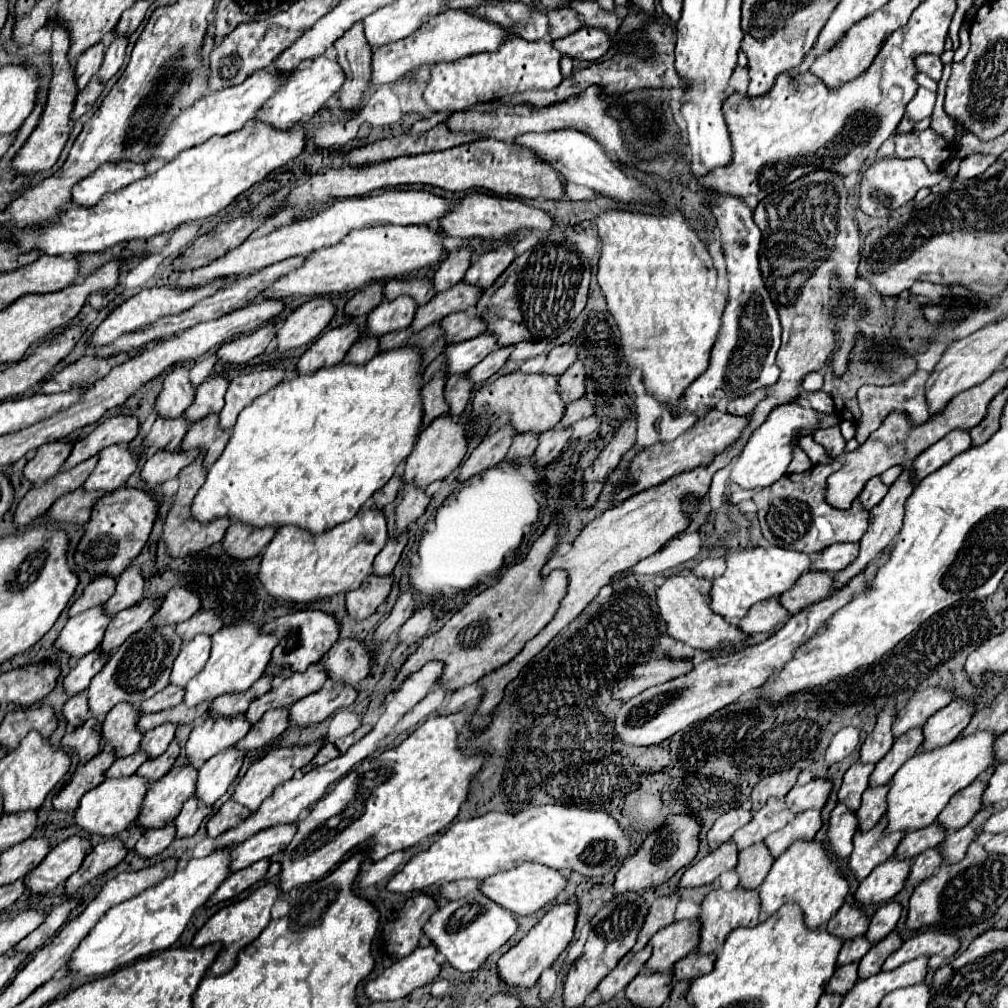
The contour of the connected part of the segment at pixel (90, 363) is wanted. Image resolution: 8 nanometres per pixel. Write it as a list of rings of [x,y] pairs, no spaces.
[[[132,351],[132,355],[118,355],[114,359],[90,359],[90,355],[84,355],[82,359],[78,359],[76,363],[64,367],[60,373],[50,375],[42,387],[38,389],[38,393],[50,395],[50,393],[62,393],[62,391],[72,391],[76,387],[90,387],[94,385],[98,379],[106,377],[110,373],[110,369],[122,361],[126,361],[128,357],[138,355],[140,351]]]

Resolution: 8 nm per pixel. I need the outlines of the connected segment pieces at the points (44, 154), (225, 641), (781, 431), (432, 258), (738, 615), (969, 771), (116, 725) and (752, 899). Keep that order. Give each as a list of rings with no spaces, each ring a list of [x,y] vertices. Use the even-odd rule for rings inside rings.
[[[58,25],[54,27],[54,33],[52,33],[52,51],[50,51],[50,57],[52,57],[52,87],[50,87],[50,93],[48,93],[48,103],[46,103],[46,109],[44,109],[44,115],[36,127],[36,131],[30,135],[30,139],[24,143],[24,147],[18,151],[16,159],[14,159],[14,169],[18,173],[38,173],[38,171],[48,171],[60,157],[66,141],[68,141],[68,135],[72,131],[72,109],[74,109],[74,101],[76,101],[76,95],[78,95],[78,85],[76,85],[76,79],[74,79],[74,63],[68,59],[68,49],[70,49],[70,35],[68,35],[68,29]]]
[[[242,621],[232,627],[222,627],[212,635],[212,651],[206,667],[190,679],[186,685],[186,705],[194,707],[202,701],[212,701],[224,693],[246,691],[254,681],[264,675],[264,669],[270,661],[272,649],[278,645],[278,637],[272,633],[262,633],[262,623]]]
[[[796,401],[790,405],[776,407],[772,415],[768,415],[766,423],[760,425],[750,441],[746,443],[742,455],[738,457],[738,463],[730,471],[730,483],[736,483],[742,489],[762,489],[776,483],[784,473],[792,459],[792,443],[796,441],[796,435],[802,427],[812,427],[819,424],[821,428],[827,428],[839,424],[839,418],[834,413],[816,413],[814,409],[800,407]]]
[[[408,225],[408,227],[370,227],[362,231],[350,231],[342,241],[330,247],[312,251],[302,267],[292,273],[282,275],[274,281],[260,297],[262,299],[286,299],[296,295],[326,295],[326,293],[346,293],[360,289],[374,281],[398,279],[416,269],[430,267],[440,261],[444,245],[440,243],[444,235],[436,227]]]
[[[756,545],[752,549],[726,551],[724,559],[726,559],[726,571],[712,581],[710,609],[730,621],[742,619],[742,615],[746,615],[746,611],[754,603],[776,597],[780,591],[788,591],[796,583],[796,579],[810,567],[808,555],[782,549],[776,545],[768,545],[768,547]]]
[[[976,731],[936,749],[920,749],[914,757],[910,757],[904,767],[892,777],[886,811],[888,831],[908,833],[934,823],[950,797],[978,779],[978,775],[982,775],[994,763],[994,741],[996,735],[992,731]]]
[[[118,703],[110,715],[106,715],[102,725],[102,735],[108,745],[114,747],[116,757],[126,757],[140,747],[142,733],[138,731],[140,709],[132,703]]]
[[[736,887],[730,893],[724,893],[722,889],[714,889],[708,893],[708,897],[702,903],[702,931],[700,931],[700,945],[698,951],[706,951],[706,953],[714,953],[722,947],[722,943],[726,941],[728,933],[734,931],[736,927],[754,927],[760,921],[760,897],[758,897],[758,889],[744,889],[744,887]]]

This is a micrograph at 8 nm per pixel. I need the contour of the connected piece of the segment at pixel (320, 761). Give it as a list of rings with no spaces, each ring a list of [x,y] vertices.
[[[324,743],[324,747],[316,753],[316,757],[310,761],[310,765],[306,765],[302,771],[306,773],[306,771],[310,771],[312,767],[318,767],[318,765],[324,765],[324,763],[328,763],[328,761],[332,761],[332,759],[336,759],[338,757],[338,749],[332,745],[332,743]]]

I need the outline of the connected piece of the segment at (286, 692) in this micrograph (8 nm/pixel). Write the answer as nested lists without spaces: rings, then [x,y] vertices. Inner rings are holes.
[[[314,663],[304,673],[294,673],[292,677],[284,679],[280,687],[274,687],[260,699],[254,699],[246,717],[250,719],[250,723],[256,723],[270,707],[290,707],[298,699],[318,691],[326,683],[326,679],[328,675],[322,663]]]

